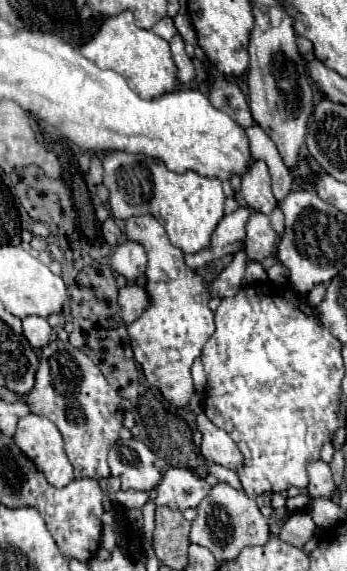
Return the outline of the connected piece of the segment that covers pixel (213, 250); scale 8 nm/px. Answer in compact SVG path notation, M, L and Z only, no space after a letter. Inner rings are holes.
M240 207L232 215L226 215L214 229L210 247L184 257L188 267L198 269L198 267L204 267L206 263L212 263L224 255L234 255L240 249L240 245L244 243L244 237L246 237L244 225L248 221L248 215L252 215L252 213L254 211L250 207Z

